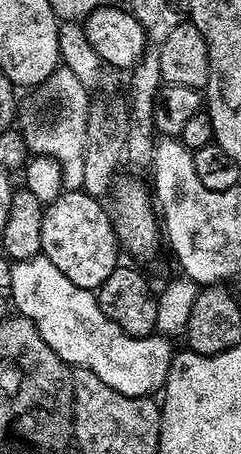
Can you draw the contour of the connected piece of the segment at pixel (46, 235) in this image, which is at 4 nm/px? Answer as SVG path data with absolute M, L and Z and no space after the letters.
M84 190L78 192L61 191L59 196L54 201L48 203L43 210L43 221L41 222L41 246L43 247L42 255L49 258L49 262L53 262L53 266L57 266L57 270L61 270L61 274L65 274L65 278L69 278L69 282L74 282L77 286L82 288L90 288L97 290L105 282L105 278L109 278L109 274L113 274L113 270L120 263L119 254L121 255L121 247L118 238L115 236L115 227L112 224L108 209L102 208L100 201L96 197L91 196Z

